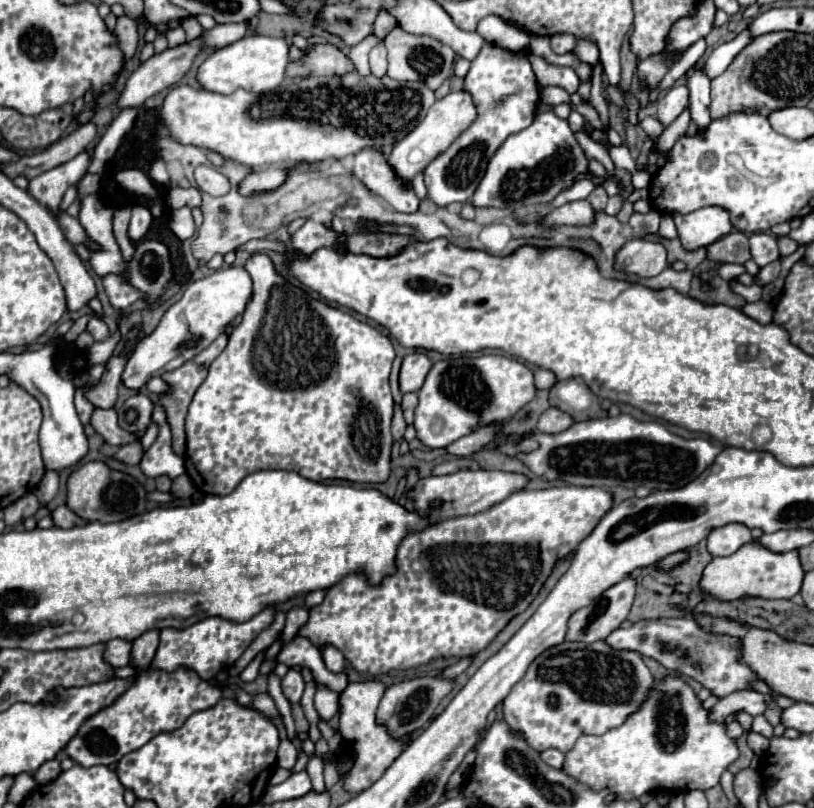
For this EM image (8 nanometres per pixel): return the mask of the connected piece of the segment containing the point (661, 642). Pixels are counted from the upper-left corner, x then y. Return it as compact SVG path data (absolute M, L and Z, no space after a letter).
M692 617L638 621L628 629L618 627L606 637L606 643L610 643L614 649L638 651L674 673L692 677L718 699L724 699L736 691L752 689L752 681L760 679L750 665L742 663L742 645L738 637L706 631Z

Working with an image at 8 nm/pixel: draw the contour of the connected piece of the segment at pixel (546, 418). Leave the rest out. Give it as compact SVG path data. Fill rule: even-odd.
M550 407L546 413L542 413L540 421L538 421L538 431L542 433L558 433L558 431L566 431L566 427L570 427L572 417L556 407Z

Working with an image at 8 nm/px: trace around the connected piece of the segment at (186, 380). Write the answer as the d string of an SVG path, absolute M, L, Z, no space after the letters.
M222 333L202 353L198 353L194 359L190 359L182 367L162 375L162 379L172 385L172 391L162 397L162 405L166 407L168 423L172 427L172 449L174 449L176 455L184 455L184 451L186 451L184 419L186 419L188 405L194 397L194 391L206 379L210 363L224 351L226 343L228 343L228 335Z

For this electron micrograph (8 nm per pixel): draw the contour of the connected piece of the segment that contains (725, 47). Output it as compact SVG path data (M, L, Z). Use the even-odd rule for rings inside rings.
M742 31L732 41L726 41L720 47L716 47L712 51L712 55L706 59L706 73L710 75L710 79L718 77L748 43L750 43L750 35L746 35L746 31Z

